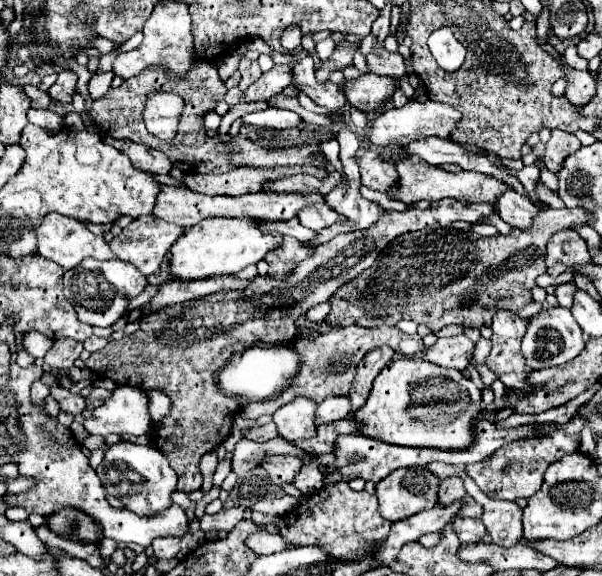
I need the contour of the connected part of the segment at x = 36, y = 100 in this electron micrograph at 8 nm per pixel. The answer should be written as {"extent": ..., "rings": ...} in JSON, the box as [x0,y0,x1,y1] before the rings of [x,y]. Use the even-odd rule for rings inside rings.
{"extent":[22,84,50,108],"rings":[[[28,84],[28,86],[22,86],[22,90],[24,90],[24,94],[30,98],[32,108],[48,108],[48,106],[50,106],[50,96],[48,96],[46,92],[38,90],[38,86]]]}

